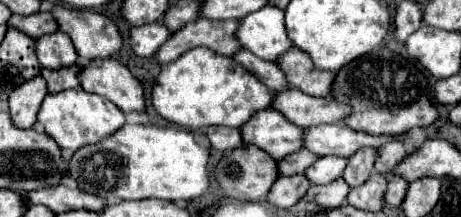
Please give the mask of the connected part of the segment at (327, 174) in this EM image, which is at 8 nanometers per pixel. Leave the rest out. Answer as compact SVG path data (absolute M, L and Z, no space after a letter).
M320 157L308 171L306 171L306 175L308 175L308 179L310 181L314 181L314 183L322 183L322 185L326 185L326 183L332 183L334 179L338 179L338 177L342 177L342 173L344 173L344 169L346 169L346 159L344 157Z

